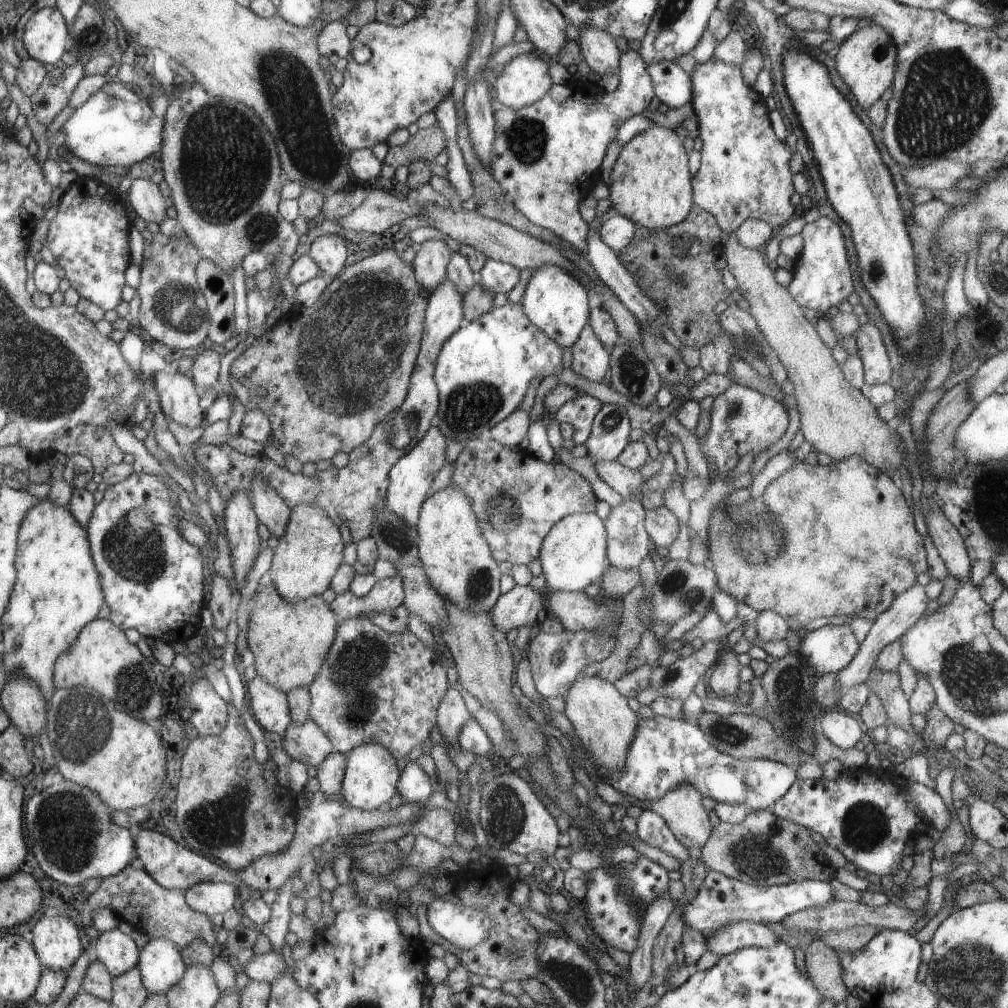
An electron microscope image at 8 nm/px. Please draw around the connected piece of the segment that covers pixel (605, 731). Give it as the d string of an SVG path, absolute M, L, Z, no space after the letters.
M579 675L564 696L564 713L574 726L575 734L582 746L590 752L594 762L604 770L620 770L628 756L628 748L635 739L638 728L636 712L628 708L626 698L616 690L614 684L598 676Z

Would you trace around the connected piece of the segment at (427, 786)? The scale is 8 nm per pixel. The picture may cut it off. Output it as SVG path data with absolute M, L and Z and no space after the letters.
M410 761L401 772L398 782L398 792L404 803L419 802L427 799L436 787L435 780L418 766L418 762Z

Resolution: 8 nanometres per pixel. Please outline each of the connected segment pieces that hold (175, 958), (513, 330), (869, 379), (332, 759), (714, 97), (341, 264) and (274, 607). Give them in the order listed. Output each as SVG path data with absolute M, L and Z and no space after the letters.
M154 938L140 950L140 964L138 970L143 975L143 984L148 989L148 994L164 994L167 996L168 990L180 982L180 978L187 971L184 964L182 951L168 938Z
M506 301L504 306L482 314L474 322L464 323L458 332L444 343L436 360L435 381L439 385L439 410L434 418L434 426L444 433L448 442L466 442L487 435L488 431L518 410L530 388L532 380L568 368L568 348L550 340L536 324L528 320L521 303Z
M871 322L860 325L856 331L856 344L858 344L858 355L864 365L865 384L889 384L892 378L892 364L880 330Z
M334 751L330 753L318 766L317 776L320 784L320 795L325 799L339 798L342 790L346 755Z
M715 55L704 63L696 63L691 81L694 92L691 104L697 119L698 133L703 142L700 150L702 164L698 172L693 174L696 206L712 214L724 233L735 232L748 218L766 220L775 229L776 226L790 222L790 218L796 212L796 208L790 202L794 188L788 160L792 153L776 138L762 96L744 82L740 66L726 64Z
M328 233L318 236L311 245L308 256L319 264L321 276L337 277L346 267L348 258L347 240L343 235Z
M272 581L262 583L254 598L246 636L247 646L254 654L256 673L262 680L274 684L284 694L294 688L309 690L320 674L320 668L326 664L328 652L339 632L339 617L330 612L330 607L320 594L310 596L304 602L290 604L280 596Z

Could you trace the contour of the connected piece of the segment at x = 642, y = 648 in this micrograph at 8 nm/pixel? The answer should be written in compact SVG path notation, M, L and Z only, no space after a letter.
M646 628L644 638L641 638L638 647L632 650L627 672L632 672L644 664L656 666L661 663L664 651L679 651L682 647L682 642L678 642L678 640L666 642L664 636L656 638L654 632Z

